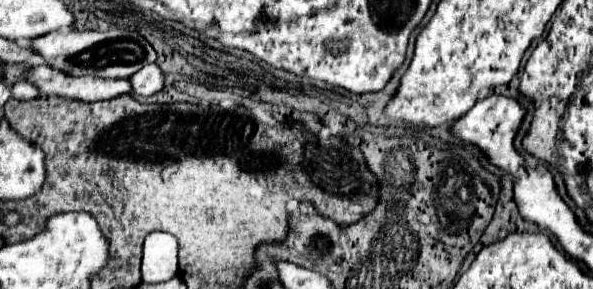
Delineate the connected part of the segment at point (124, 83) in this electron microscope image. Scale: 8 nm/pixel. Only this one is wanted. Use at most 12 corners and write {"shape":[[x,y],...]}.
{"shape":[[39,65],[27,81],[43,95],[101,101],[131,93],[131,81],[69,77]]}

